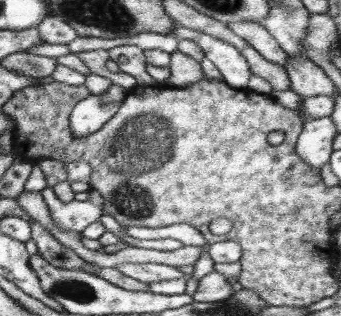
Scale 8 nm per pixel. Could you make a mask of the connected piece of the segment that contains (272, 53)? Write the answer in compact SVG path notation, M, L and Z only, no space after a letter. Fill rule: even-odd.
M230 22L227 26L243 37L263 58L285 67L288 63L288 54L278 45L271 33L257 22Z

